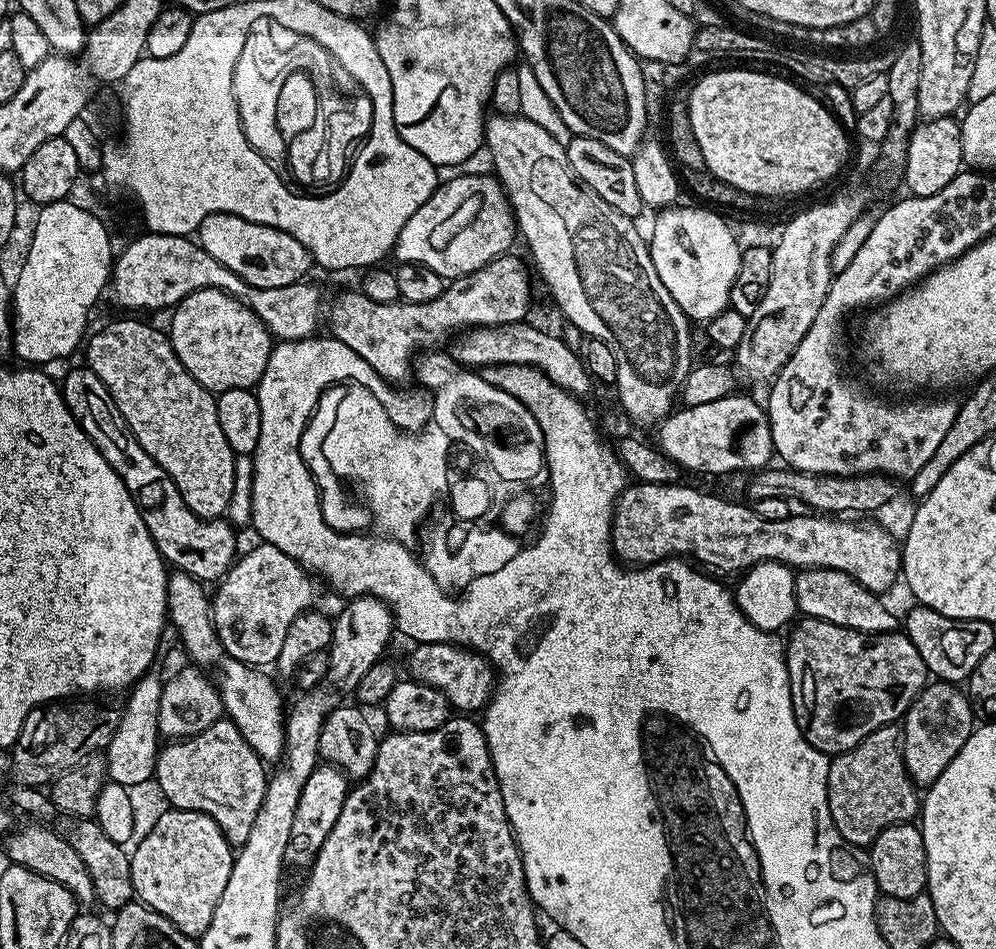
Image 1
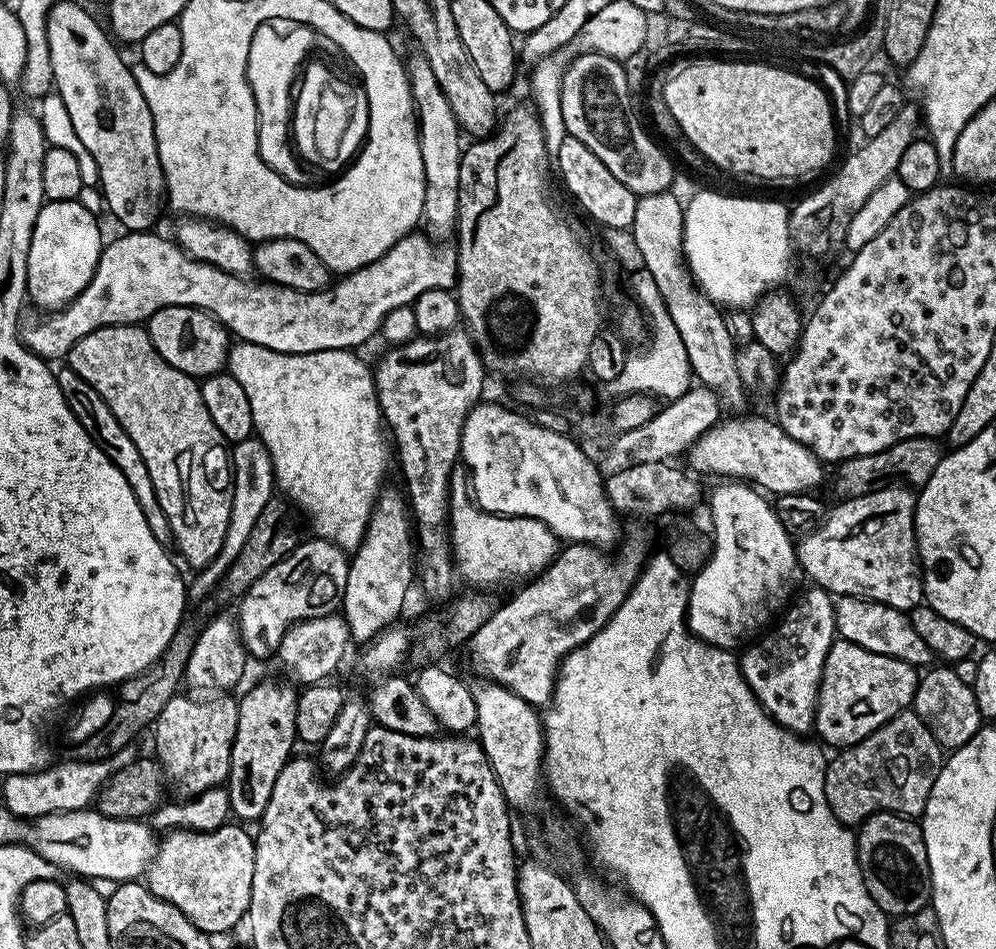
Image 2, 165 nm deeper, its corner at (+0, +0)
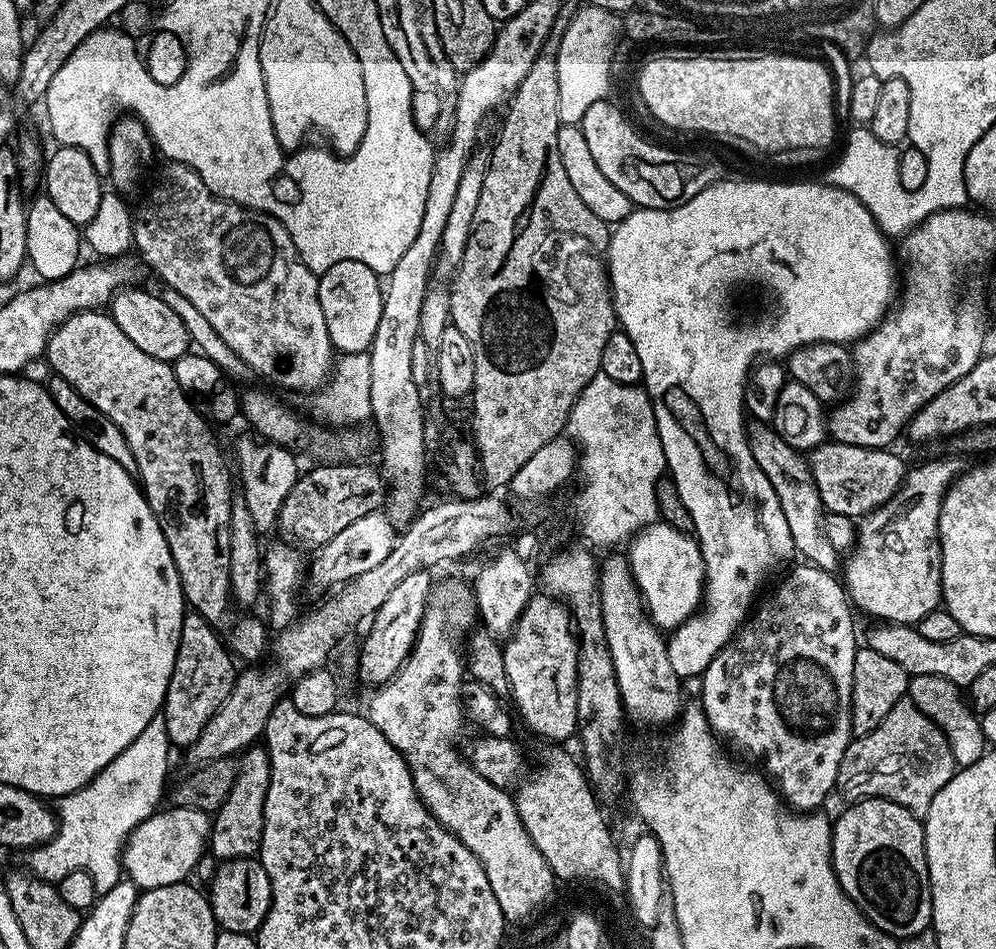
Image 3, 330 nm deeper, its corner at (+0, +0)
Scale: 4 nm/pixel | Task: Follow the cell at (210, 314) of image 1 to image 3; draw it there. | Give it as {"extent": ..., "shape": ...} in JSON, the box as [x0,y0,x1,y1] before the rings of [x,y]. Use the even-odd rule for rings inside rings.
{"extent":[110,286,190,362],"shape":[[[140,286],[121,288],[112,299],[110,315],[118,322],[118,330],[143,350],[150,358],[175,362],[179,356],[187,356],[190,351],[190,324],[163,300],[152,292],[143,292]]]}

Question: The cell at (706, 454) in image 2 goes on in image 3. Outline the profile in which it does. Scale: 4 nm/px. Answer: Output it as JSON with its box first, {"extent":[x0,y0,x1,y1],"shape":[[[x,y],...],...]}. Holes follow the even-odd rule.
{"extent":[808,441,907,518],"shape":[[[825,441],[808,456],[809,468],[818,486],[820,500],[828,512],[862,518],[892,500],[907,475],[907,463],[891,449],[850,446]]]}

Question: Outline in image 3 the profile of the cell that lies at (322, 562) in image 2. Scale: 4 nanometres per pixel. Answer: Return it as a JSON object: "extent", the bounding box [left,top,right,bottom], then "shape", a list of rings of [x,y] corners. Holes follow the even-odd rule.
{"extent":[306,510,397,592],"shape":[[[377,510],[365,516],[358,516],[354,522],[350,522],[350,526],[346,526],[346,530],[341,530],[335,538],[330,538],[330,542],[319,545],[314,552],[316,557],[310,560],[310,567],[306,572],[307,579],[312,579],[313,590],[324,592],[327,588],[343,586],[358,578],[358,574],[366,574],[366,570],[374,570],[374,566],[386,562],[397,541],[391,531],[393,532],[393,529],[385,513]]]}

